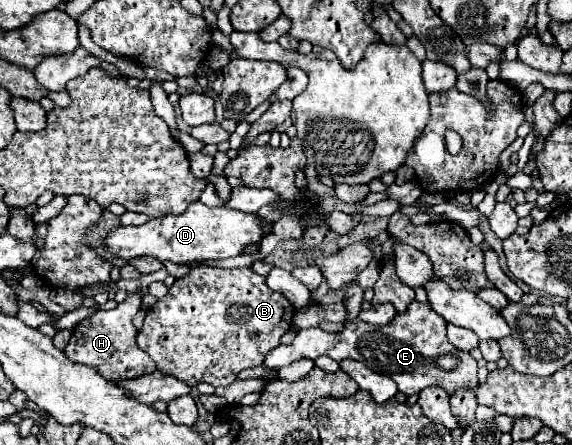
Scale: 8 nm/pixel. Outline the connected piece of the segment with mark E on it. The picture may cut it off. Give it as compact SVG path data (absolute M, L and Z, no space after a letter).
M413 301L407 311L397 313L387 325L369 325L355 317L347 321L339 333L327 333L321 327L301 329L297 331L297 337L291 345L279 345L267 355L263 365L267 369L281 369L283 365L289 365L297 359L317 359L321 355L327 355L335 361L367 361L371 371L391 377L405 395L419 393L421 389L435 383L441 383L449 395L467 385L477 387L477 361L469 353L451 347L445 333L445 319L431 311L427 303L419 301Z

